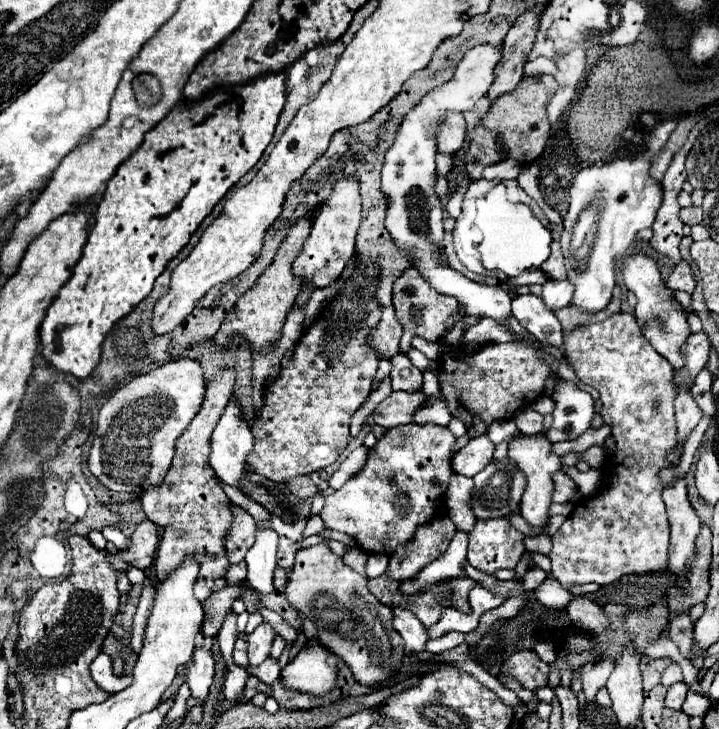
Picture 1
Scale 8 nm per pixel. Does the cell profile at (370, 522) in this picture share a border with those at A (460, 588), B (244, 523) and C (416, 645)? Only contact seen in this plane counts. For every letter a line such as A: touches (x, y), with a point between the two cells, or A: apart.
A: apart
B: apart
C: apart

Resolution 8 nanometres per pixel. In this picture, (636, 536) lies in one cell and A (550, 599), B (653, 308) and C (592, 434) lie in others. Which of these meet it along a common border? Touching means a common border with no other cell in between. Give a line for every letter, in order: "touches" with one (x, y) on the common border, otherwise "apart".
A: touches (558, 582)
B: touches (650, 342)
C: touches (611, 427)

